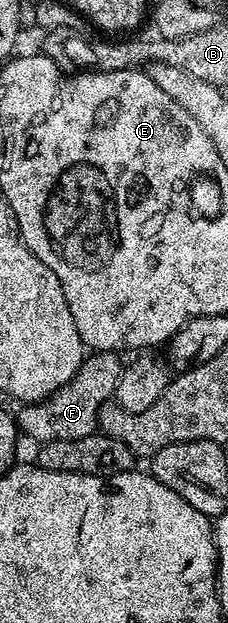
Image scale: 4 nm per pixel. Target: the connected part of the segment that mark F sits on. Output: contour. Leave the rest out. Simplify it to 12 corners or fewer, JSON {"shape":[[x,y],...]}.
{"shape":[[113,350],[83,357],[68,384],[17,411],[35,443],[80,440],[120,384]]}

